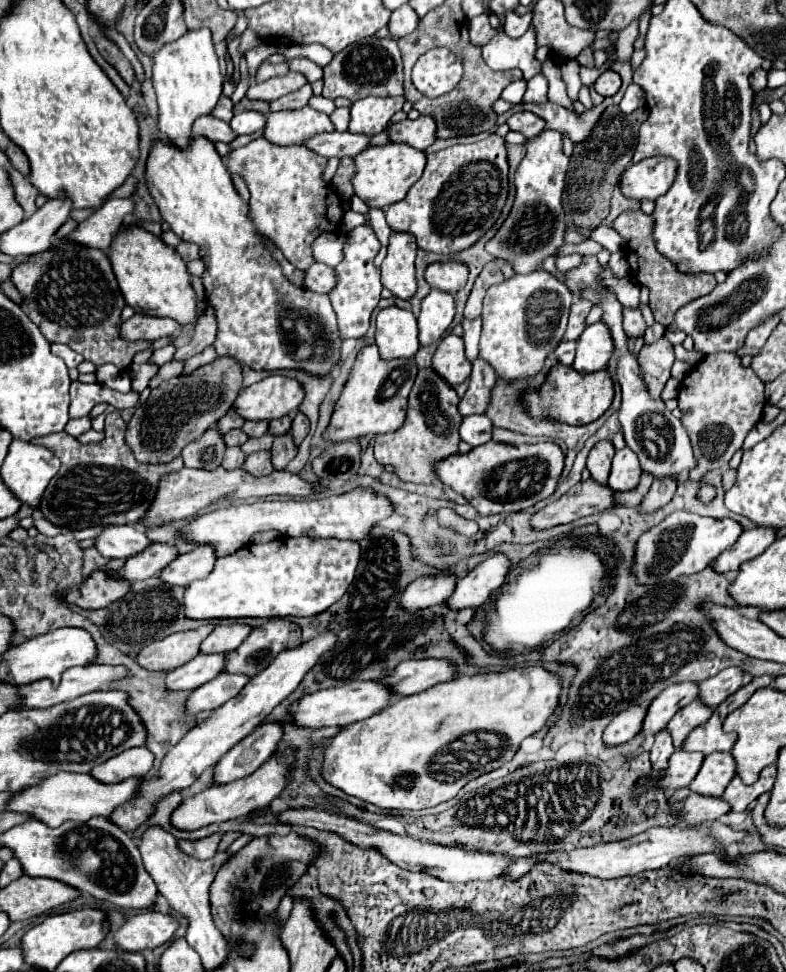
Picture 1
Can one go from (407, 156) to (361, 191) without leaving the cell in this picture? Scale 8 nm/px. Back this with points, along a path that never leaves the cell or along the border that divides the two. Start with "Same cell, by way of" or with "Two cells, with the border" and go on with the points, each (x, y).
Same cell, by way of (399, 174)

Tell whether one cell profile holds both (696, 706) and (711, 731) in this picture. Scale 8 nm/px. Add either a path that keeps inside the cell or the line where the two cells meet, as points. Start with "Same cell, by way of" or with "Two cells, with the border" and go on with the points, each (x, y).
Two cells, with the border (682, 750), (691, 731), (695, 727), (707, 722), (708, 718), (711, 718), (711, 715), (714, 713), (714, 710)

